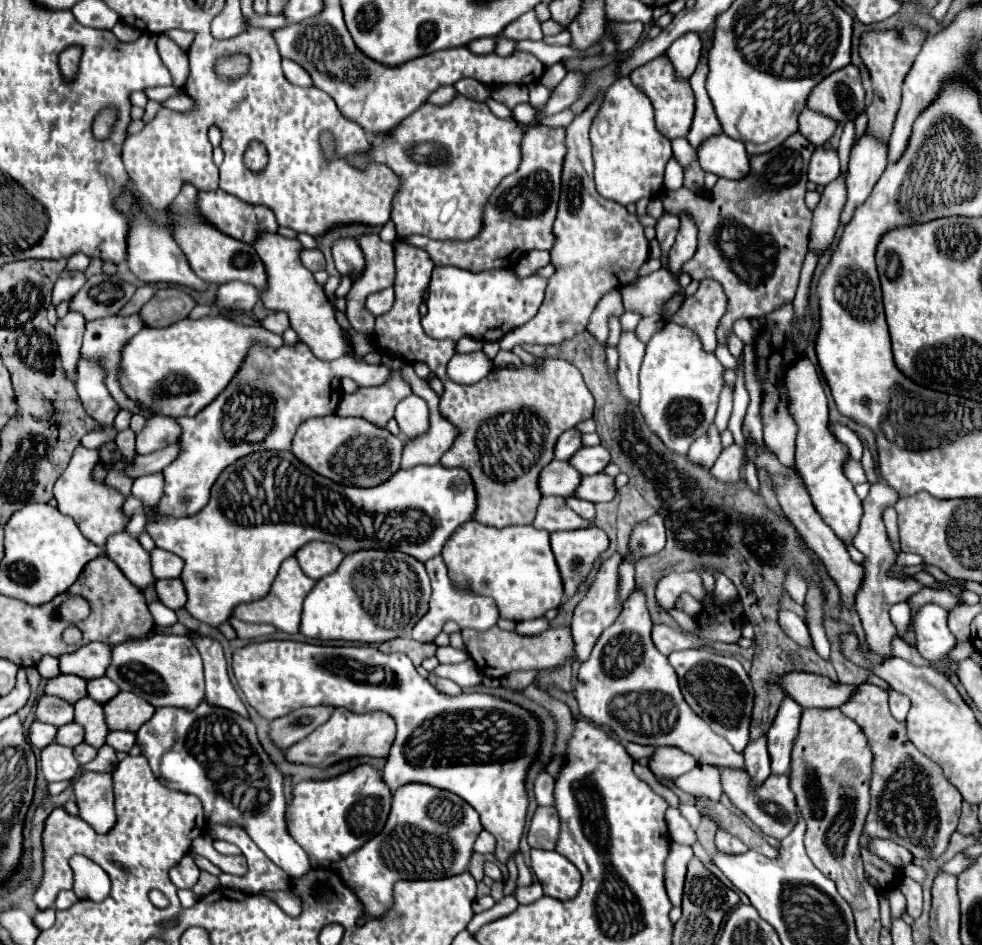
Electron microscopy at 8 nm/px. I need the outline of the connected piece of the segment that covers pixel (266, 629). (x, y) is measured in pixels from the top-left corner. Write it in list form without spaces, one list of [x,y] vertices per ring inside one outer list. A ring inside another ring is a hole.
[[[230,618],[230,624],[232,624],[232,628],[238,632],[238,636],[244,640],[252,640],[252,638],[262,638],[262,636],[270,636],[270,634],[274,634],[276,632],[276,628],[274,626],[270,626],[270,624],[248,624],[248,622],[242,622],[242,620],[238,620],[238,618]]]

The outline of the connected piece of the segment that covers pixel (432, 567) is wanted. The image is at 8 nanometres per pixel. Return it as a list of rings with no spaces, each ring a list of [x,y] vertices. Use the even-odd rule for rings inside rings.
[[[434,556],[430,558],[426,564],[428,576],[432,580],[432,600],[430,600],[430,610],[426,612],[426,616],[422,616],[418,620],[418,624],[412,630],[412,638],[418,642],[434,642],[434,638],[442,632],[442,626],[452,620],[456,622],[460,628],[474,628],[474,630],[488,630],[492,626],[496,626],[498,622],[498,608],[494,604],[494,600],[490,600],[488,596],[478,596],[474,594],[470,588],[458,588],[454,586],[454,582],[448,578],[448,568],[442,560],[442,556]]]

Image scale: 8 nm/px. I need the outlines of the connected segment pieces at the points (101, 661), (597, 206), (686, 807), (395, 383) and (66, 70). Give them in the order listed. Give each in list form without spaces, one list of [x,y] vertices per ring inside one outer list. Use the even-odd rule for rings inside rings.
[[[102,642],[86,644],[80,650],[62,656],[60,670],[62,674],[82,676],[86,680],[100,678],[106,674],[106,668],[110,666],[110,652],[112,648],[108,644],[102,644]]]
[[[600,92],[598,98],[566,128],[568,152],[562,164],[562,194],[554,222],[556,244],[550,250],[552,264],[558,272],[548,282],[546,298],[538,314],[522,328],[514,328],[502,336],[502,350],[510,350],[516,344],[560,344],[562,340],[584,332],[598,300],[606,292],[630,284],[636,278],[638,268],[648,260],[650,244],[638,216],[630,214],[626,206],[602,198],[594,188],[594,164],[588,130],[602,100],[604,94]]]
[[[680,804],[678,806],[678,810],[682,812],[682,816],[692,824],[692,828],[698,828],[698,824],[700,824],[700,812],[692,806],[692,804]]]
[[[382,354],[382,362],[388,364],[388,368],[392,370],[392,378],[382,384],[382,386],[374,386],[374,388],[360,388],[354,394],[342,396],[336,414],[340,416],[360,416],[366,418],[370,422],[374,422],[376,426],[386,426],[386,422],[394,416],[394,408],[400,400],[404,400],[406,396],[412,394],[408,382],[402,380],[400,376],[400,366],[404,364],[400,358],[396,356],[388,356]]]
[[[68,48],[66,52],[62,52],[60,58],[60,68],[64,76],[74,76],[74,72],[78,70],[78,62],[80,62],[80,48]]]

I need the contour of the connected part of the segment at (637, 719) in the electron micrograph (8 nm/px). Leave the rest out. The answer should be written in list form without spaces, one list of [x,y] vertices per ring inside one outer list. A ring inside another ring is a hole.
[[[636,590],[624,604],[624,610],[616,618],[616,622],[602,632],[598,638],[592,656],[588,662],[580,666],[578,672],[578,682],[576,682],[576,700],[580,706],[580,712],[584,718],[592,720],[598,726],[610,728],[624,744],[634,742],[642,746],[676,746],[682,752],[690,754],[696,758],[698,764],[710,764],[710,766],[726,766],[726,768],[736,768],[736,770],[746,770],[744,766],[744,756],[734,752],[734,748],[718,734],[712,732],[712,728],[698,716],[694,710],[686,704],[682,698],[678,678],[674,668],[670,666],[668,658],[658,652],[654,646],[652,638],[652,620],[646,608],[646,596]]]

